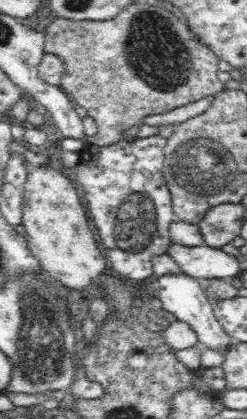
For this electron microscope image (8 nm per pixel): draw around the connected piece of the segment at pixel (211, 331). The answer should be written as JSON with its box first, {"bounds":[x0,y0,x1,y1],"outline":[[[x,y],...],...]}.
{"bounds":[156,272,230,352],"outline":[[[179,272],[177,274],[165,274],[158,277],[156,284],[161,308],[170,314],[173,314],[179,321],[189,324],[191,329],[197,335],[197,338],[199,338],[199,342],[207,344],[207,347],[216,348],[216,351],[220,352],[220,350],[217,350],[217,347],[225,346],[225,344],[229,342],[230,336],[227,333],[224,333],[224,329],[213,313],[213,304],[205,293],[204,283],[189,276],[188,274]]]}

